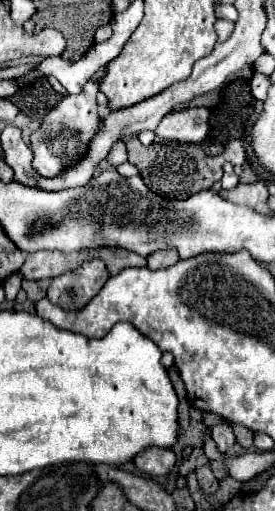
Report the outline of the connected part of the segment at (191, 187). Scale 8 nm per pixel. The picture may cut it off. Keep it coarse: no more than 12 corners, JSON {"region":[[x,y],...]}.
{"region":[[126,141],[128,161],[162,199],[212,189],[243,165],[242,141],[218,157],[192,143]]}

